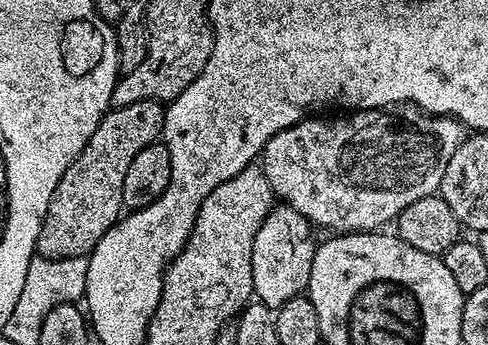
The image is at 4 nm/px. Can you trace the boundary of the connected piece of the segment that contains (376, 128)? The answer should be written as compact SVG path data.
M413 105L406 106L402 111L405 112L402 113L401 119L395 120L394 123L389 123L388 117L385 116L388 114L381 109L372 111L358 110L353 114L341 113L338 119L312 119L313 117L306 117L300 119L295 125L275 133L275 137L271 137L271 141L267 141L267 145L262 149L259 156L259 165L271 185L274 196L284 204L296 209L299 213L303 213L303 217L309 220L314 228L330 227L330 232L333 233L373 233L378 229L384 228L381 227L384 223L392 224L396 220L397 215L403 209L407 209L407 205L411 205L411 201L419 201L419 197L427 197L438 190L440 181L443 179L443 173L446 172L447 161L454 156L455 149L458 149L460 143L467 136L467 131L463 124L450 116L422 113Z

